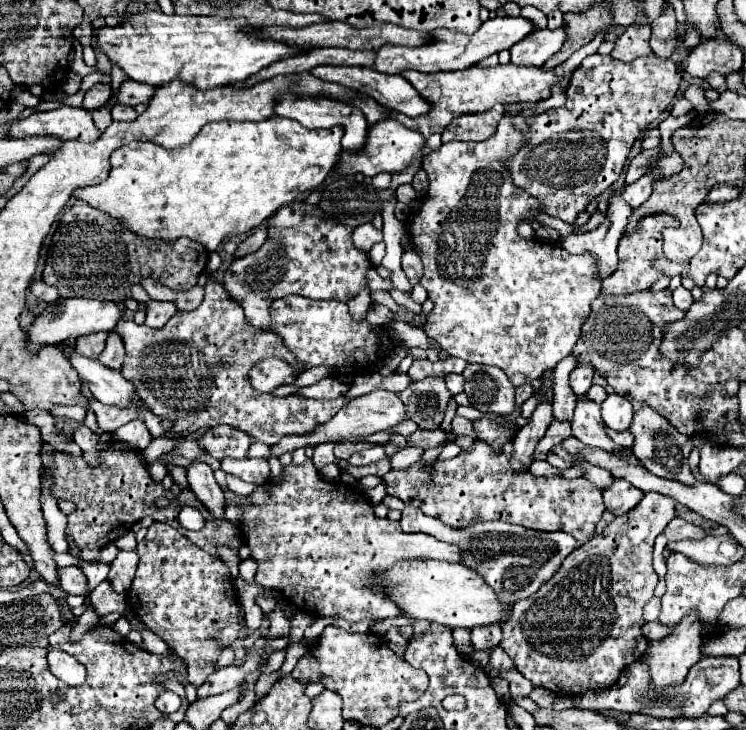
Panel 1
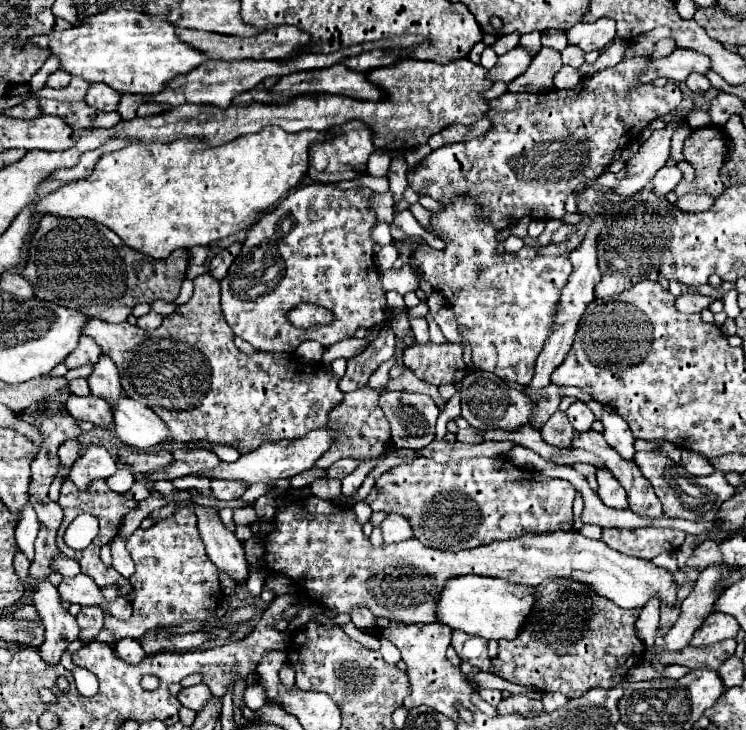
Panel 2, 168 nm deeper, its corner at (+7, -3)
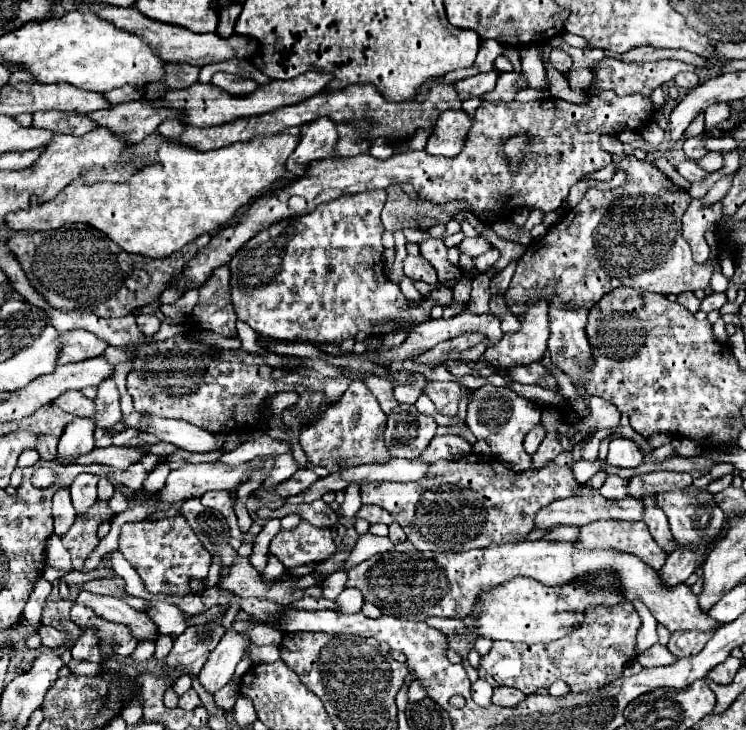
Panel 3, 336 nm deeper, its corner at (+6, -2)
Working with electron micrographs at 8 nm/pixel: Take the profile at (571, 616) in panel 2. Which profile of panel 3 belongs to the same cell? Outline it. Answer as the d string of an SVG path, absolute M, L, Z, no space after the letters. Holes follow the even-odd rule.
M630 603L596 605L586 609L582 625L574 627L558 641L538 645L494 641L492 649L480 659L480 667L484 667L498 685L516 687L526 695L532 695L538 687L550 687L554 681L568 683L574 693L596 691L622 677L624 665L636 659L638 627L640 617Z

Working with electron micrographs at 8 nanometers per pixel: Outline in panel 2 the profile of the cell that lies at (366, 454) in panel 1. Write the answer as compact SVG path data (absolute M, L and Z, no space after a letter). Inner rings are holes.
M345 458L345 460L337 460L333 466L327 468L327 478L335 478L335 480L343 480L347 474L351 474L355 468L359 466L357 460Z

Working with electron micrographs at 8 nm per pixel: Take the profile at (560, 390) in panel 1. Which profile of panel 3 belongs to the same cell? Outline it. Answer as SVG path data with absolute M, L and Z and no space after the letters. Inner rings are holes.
M552 429L552 431L546 433L546 437L544 437L544 441L540 443L538 451L532 455L532 465L534 465L536 469L540 469L540 467L544 467L548 461L552 461L558 453L562 453L562 451L564 451L564 449L562 449L562 445L560 445L560 437L558 437L558 433Z

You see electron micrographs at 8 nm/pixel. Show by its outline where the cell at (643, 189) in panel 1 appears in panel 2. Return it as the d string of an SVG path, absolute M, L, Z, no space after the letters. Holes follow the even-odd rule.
M663 166L653 178L651 178L651 184L653 184L653 192L657 196L667 196L683 178L683 172L677 168L677 166Z

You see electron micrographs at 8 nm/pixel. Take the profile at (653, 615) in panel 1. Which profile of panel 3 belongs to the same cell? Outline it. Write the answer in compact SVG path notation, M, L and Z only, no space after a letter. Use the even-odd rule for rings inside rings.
M636 607L636 611L642 619L642 625L638 629L638 653L642 653L646 647L652 647L658 641L658 635L656 635L658 621L652 617L652 613L646 607Z

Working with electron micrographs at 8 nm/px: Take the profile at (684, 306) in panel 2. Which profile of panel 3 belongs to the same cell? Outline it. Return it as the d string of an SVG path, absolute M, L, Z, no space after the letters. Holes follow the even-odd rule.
M710 293L710 295L706 295L706 297L702 299L700 311L710 313L710 311L714 311L714 309L720 309L726 301L728 301L728 299L726 299L726 293Z

